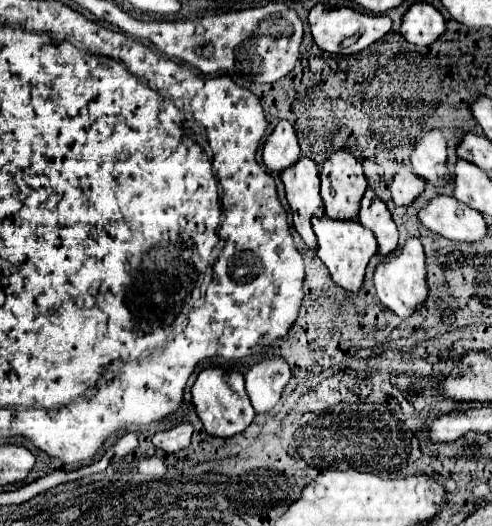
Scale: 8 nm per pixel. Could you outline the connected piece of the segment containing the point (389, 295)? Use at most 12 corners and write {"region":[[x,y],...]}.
{"region":[[419,238],[375,268],[383,306],[409,316],[427,298]]}

